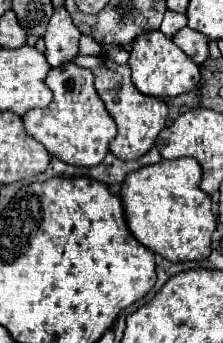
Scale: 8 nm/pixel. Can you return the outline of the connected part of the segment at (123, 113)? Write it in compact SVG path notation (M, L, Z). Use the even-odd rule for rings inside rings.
M78 55L74 61L94 71L94 75L96 75L96 83L94 83L96 91L100 93L106 109L110 111L112 119L118 125L118 135L110 141L110 151L122 161L138 159L144 153L148 153L150 147L154 145L160 129L166 125L168 105L158 97L148 97L148 95L140 93L130 83L130 67L128 65L118 65L118 63L110 61L110 59L106 59L104 55L98 55L98 57L82 57L82 55Z

